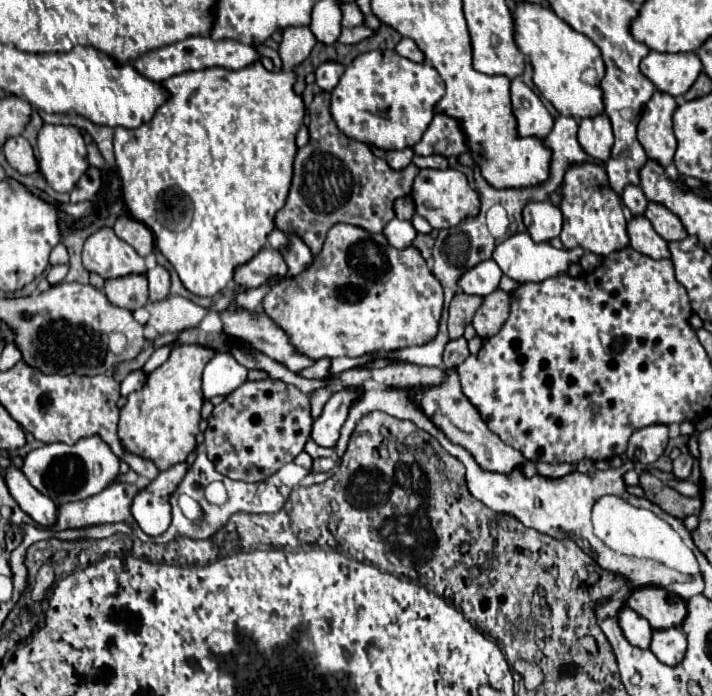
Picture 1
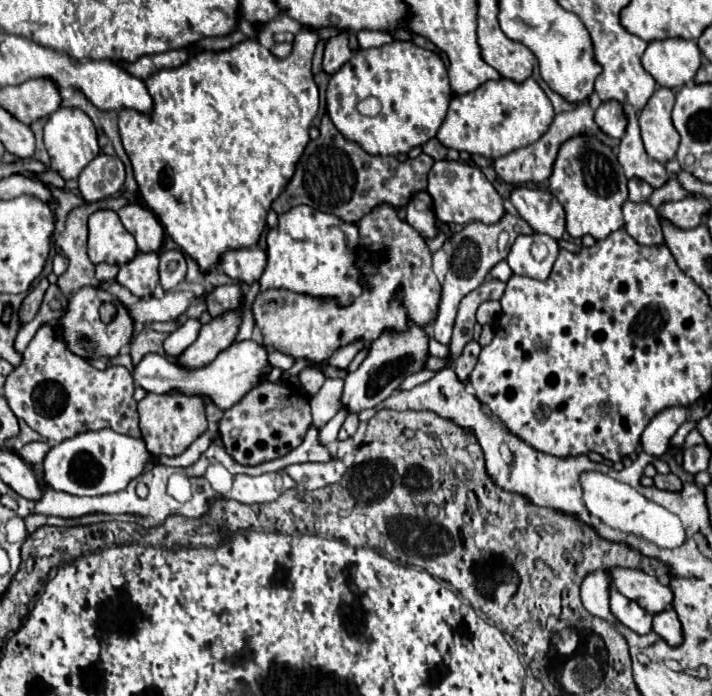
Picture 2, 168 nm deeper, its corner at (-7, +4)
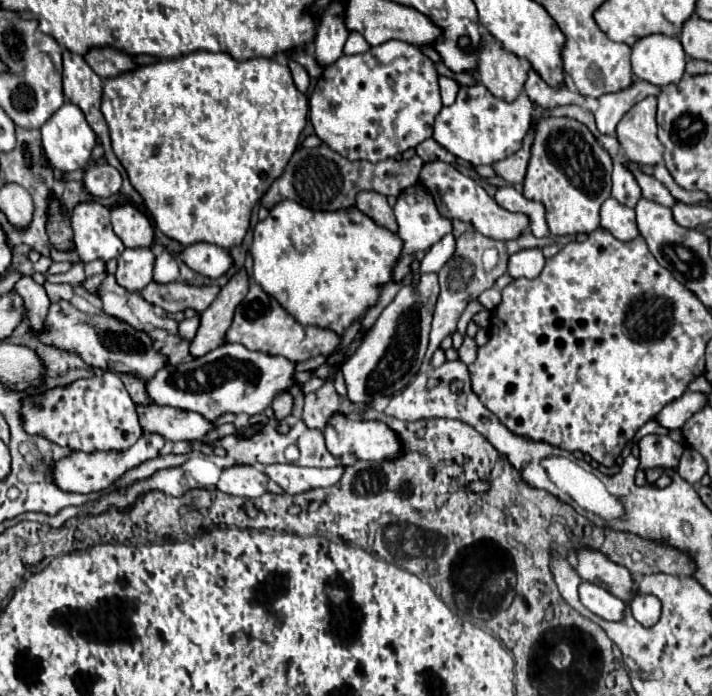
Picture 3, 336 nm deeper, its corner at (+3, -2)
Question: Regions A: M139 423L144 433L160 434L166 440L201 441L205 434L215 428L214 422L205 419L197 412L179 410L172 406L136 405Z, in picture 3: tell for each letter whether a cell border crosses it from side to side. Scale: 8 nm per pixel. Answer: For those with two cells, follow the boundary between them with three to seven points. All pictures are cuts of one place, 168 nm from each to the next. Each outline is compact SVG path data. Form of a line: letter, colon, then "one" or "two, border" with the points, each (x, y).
A: one

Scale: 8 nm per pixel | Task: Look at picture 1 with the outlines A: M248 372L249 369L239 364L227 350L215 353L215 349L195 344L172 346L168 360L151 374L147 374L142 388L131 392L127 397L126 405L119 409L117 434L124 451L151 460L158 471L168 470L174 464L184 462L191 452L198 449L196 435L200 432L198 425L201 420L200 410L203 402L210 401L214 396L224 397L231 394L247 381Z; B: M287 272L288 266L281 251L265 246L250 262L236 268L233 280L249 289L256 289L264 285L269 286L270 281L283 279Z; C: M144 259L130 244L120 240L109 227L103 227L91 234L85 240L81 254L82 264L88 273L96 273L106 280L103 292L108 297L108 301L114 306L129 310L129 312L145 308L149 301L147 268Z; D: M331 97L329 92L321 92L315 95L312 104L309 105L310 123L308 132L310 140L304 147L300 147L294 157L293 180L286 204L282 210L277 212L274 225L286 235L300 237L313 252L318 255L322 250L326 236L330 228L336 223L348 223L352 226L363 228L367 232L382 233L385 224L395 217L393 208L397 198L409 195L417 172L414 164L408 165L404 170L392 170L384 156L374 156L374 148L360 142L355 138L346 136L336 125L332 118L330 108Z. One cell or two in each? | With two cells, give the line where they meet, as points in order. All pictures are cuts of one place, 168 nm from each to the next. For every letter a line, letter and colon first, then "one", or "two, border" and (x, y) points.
A: two, border (215, 353), (201, 370), (201, 391), (205, 399)
B: one
C: two, border (145, 275), (121, 275), (109, 278), (106, 281)
D: one

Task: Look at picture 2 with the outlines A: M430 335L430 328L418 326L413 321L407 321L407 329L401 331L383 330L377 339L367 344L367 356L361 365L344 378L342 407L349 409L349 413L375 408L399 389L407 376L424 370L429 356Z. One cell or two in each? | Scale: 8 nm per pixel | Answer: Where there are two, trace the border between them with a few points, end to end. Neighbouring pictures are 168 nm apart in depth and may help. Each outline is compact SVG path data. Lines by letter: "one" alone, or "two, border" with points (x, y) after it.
A: one

